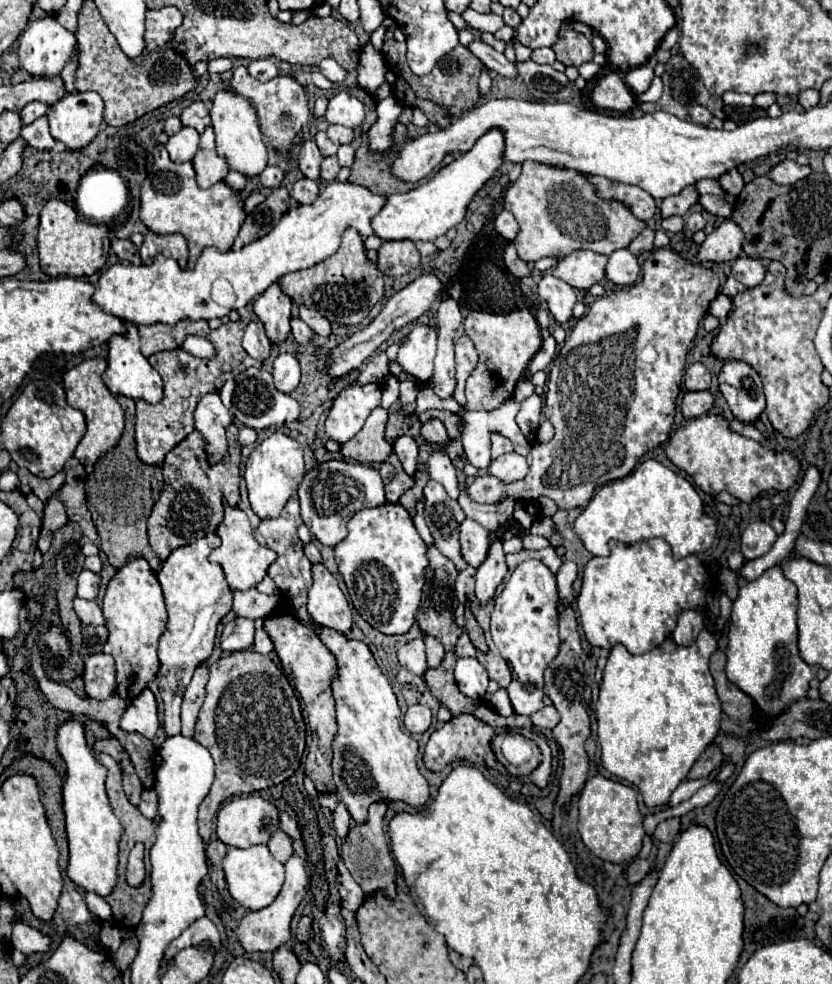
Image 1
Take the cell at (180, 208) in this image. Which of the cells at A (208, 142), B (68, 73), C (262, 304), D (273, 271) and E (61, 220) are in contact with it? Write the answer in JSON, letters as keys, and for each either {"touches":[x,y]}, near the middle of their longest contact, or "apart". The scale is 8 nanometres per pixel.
{"A":{"touches":[196,180]},"B":"apart","C":"apart","D":{"touches":[206,248]},"E":"apart"}

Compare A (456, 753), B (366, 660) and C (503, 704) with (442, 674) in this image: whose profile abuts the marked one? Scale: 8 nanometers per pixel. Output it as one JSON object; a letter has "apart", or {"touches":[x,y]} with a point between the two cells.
{"A":{"touches":[480,720]},"B":"apart","C":{"touches":[493,708]}}

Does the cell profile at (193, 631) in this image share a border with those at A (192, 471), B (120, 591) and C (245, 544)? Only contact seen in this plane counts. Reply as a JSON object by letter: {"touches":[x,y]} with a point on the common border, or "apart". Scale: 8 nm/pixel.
{"A":{"touches":[187,545]},"B":{"touches":[166,623]},"C":{"touches":[222,570]}}

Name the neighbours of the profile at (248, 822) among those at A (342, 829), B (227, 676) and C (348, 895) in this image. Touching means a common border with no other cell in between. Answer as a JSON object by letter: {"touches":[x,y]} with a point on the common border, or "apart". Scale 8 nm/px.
{"A":"apart","B":{"touches":[232,798]},"C":"apart"}

